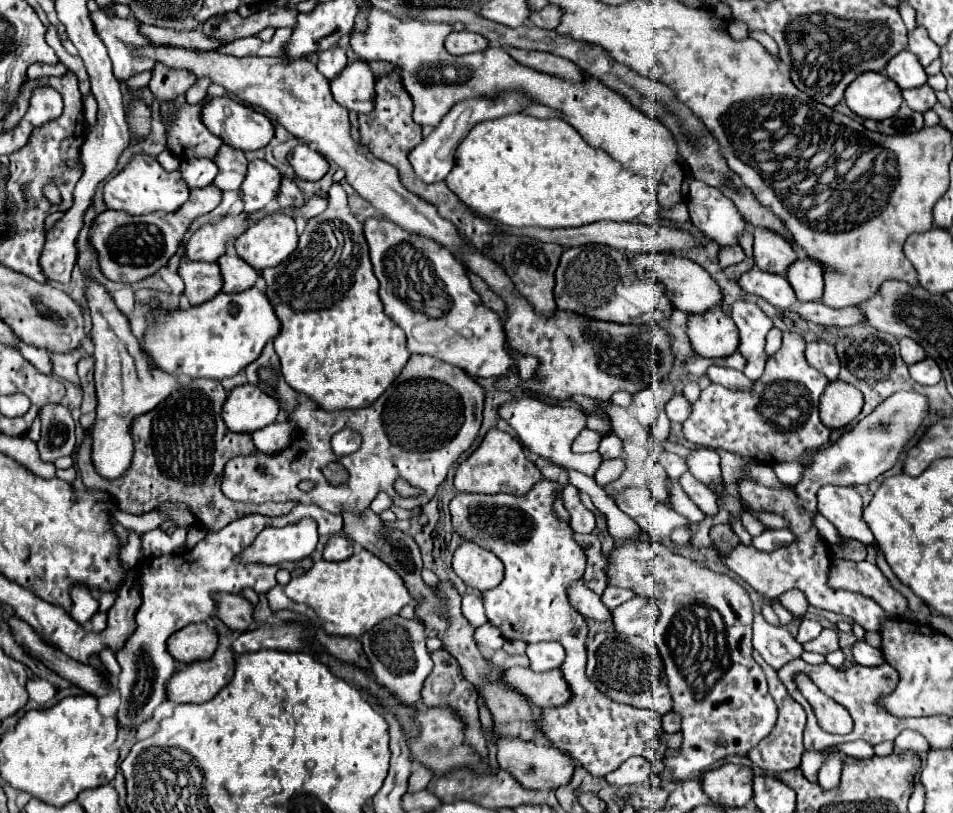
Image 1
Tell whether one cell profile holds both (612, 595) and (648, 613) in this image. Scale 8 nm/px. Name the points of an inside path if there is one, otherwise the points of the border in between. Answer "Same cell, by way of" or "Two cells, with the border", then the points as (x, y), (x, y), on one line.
Two cells, with the border (611, 611), (614, 611), (618, 606), (620, 606), (620, 604), (628, 602), (628, 600), (634, 598), (635, 595)

